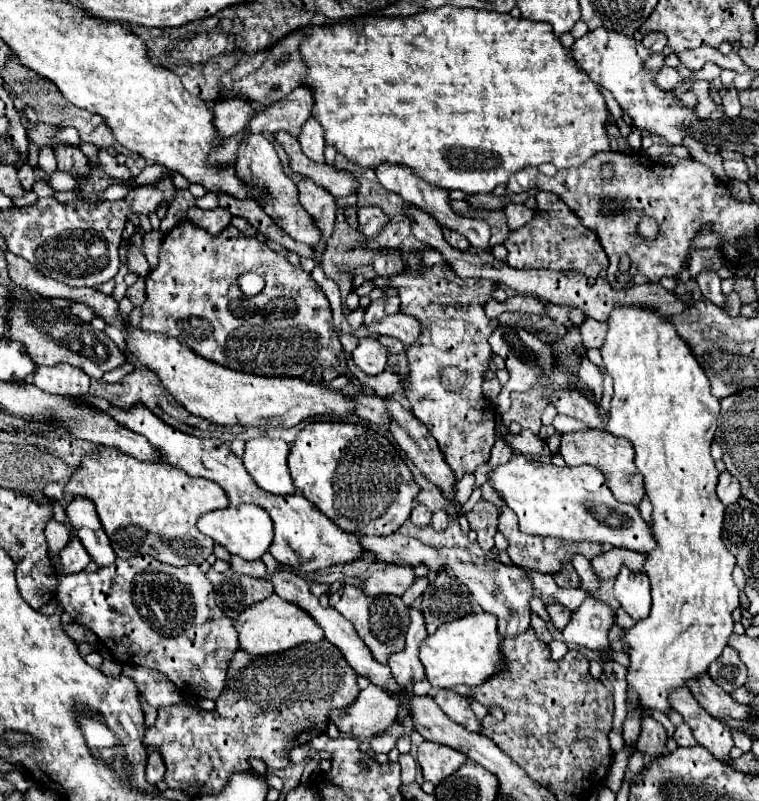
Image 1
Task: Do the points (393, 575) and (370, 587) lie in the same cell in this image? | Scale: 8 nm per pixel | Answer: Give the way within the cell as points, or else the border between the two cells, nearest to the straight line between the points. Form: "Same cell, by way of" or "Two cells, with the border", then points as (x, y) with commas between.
Same cell, by way of (380, 579)

